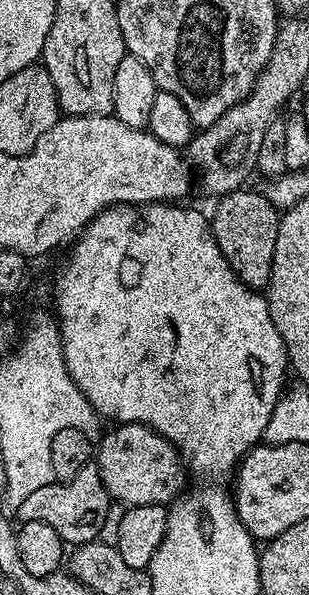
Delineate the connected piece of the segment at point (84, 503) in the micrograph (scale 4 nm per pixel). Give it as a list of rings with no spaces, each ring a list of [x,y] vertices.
[[[97,465],[80,468],[80,476],[74,482],[49,482],[44,488],[32,492],[24,499],[24,504],[16,507],[19,523],[40,520],[40,524],[49,524],[61,536],[63,543],[71,547],[82,546],[99,537],[112,499],[100,480]]]

